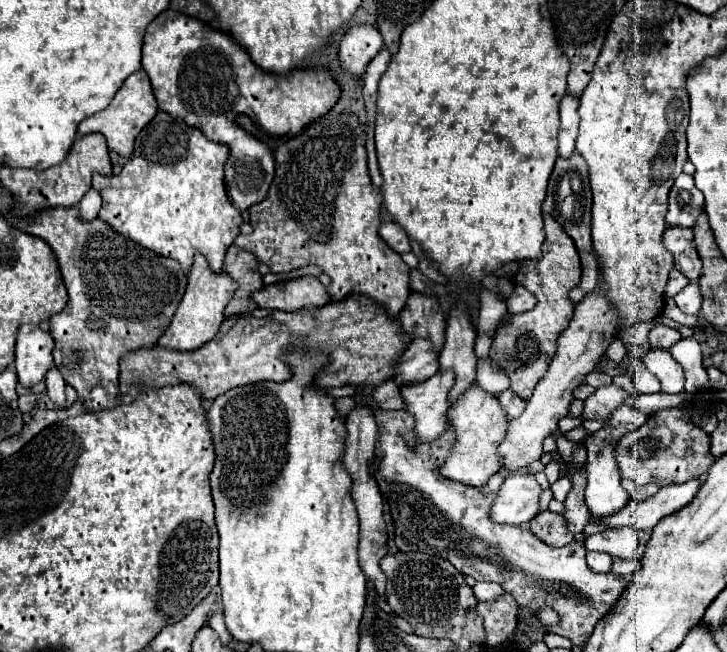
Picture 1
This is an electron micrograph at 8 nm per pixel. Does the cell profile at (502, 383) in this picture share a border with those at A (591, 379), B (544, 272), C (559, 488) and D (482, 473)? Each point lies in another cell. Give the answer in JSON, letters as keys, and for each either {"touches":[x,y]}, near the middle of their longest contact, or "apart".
{"A":"apart","B":{"touches":[500,370]},"C":"apart","D":{"touches":[484,390]}}

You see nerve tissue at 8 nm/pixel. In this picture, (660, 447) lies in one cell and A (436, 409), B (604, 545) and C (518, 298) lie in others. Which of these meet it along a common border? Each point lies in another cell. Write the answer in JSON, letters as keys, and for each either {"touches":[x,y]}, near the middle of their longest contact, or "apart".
{"A":"apart","B":"apart","C":"apart"}

